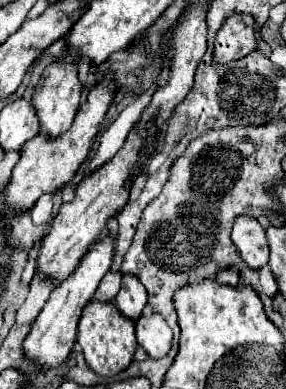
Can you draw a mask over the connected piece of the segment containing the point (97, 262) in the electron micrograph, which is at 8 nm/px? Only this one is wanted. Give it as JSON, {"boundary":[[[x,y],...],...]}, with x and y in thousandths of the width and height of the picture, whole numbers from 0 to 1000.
{"boundary":[[[374,604],[346,609],[346,620],[290,656],[276,686],[227,722],[213,722],[206,738],[185,743],[150,799],[129,810],[129,820],[108,841],[108,856],[80,877],[80,897],[87,897],[94,918],[108,918],[136,933],[157,933],[171,943],[199,943],[234,923],[234,913],[248,907],[255,882],[262,882],[262,856],[269,856],[269,830],[283,820],[283,799],[318,774],[360,707],[381,697],[388,671],[395,671],[395,645],[402,645],[402,620]]]}

